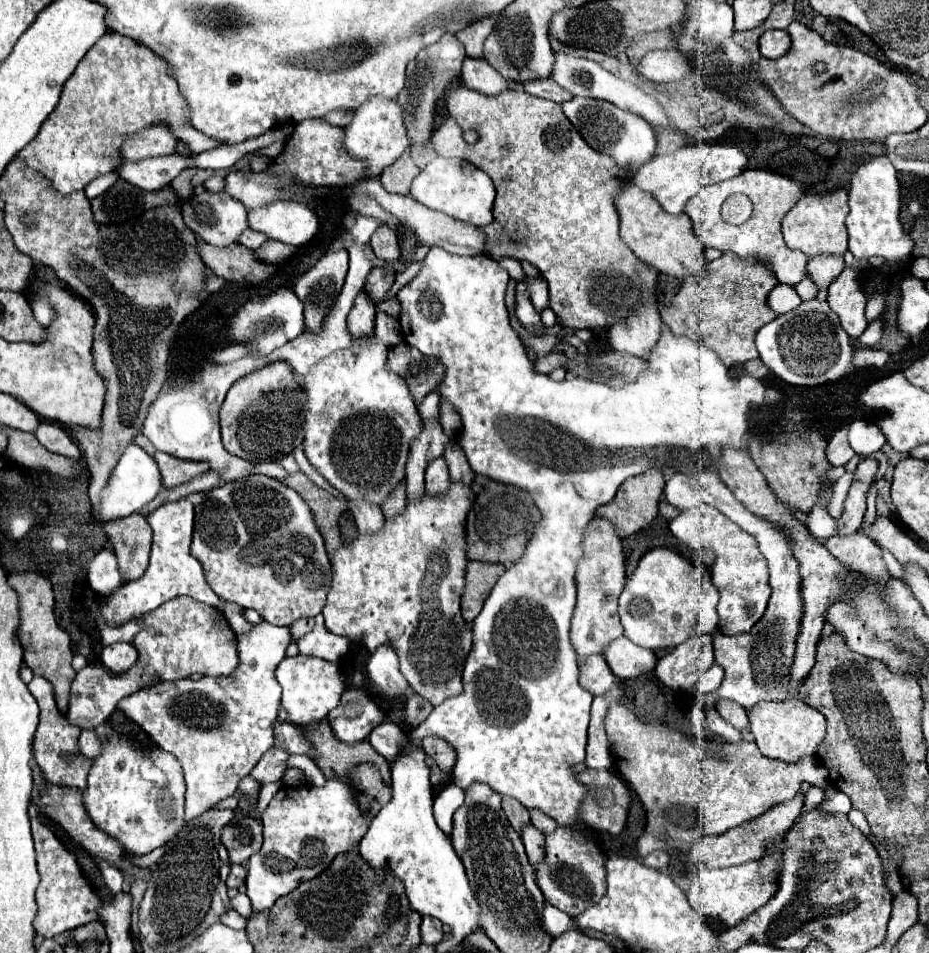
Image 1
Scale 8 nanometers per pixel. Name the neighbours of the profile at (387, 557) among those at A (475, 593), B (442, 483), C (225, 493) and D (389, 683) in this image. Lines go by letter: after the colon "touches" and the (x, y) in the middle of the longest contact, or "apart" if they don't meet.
A: touches (460, 597)
B: touches (438, 493)
C: touches (329, 584)
D: touches (399, 663)

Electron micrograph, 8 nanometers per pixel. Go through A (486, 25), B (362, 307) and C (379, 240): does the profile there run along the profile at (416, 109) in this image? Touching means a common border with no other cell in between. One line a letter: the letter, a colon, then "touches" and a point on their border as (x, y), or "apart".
A: touches (462, 44)
B: apart
C: apart

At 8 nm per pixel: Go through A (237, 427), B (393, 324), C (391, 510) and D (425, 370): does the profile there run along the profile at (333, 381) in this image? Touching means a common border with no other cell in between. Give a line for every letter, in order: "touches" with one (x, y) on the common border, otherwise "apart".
A: touches (303, 411)
B: touches (381, 341)
C: touches (391, 492)
D: touches (401, 377)

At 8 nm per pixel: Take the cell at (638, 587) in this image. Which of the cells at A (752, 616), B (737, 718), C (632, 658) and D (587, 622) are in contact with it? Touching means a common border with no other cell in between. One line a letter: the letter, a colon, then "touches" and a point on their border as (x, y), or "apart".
A: touches (717, 602)
B: apart
C: touches (638, 644)
D: touches (617, 608)

